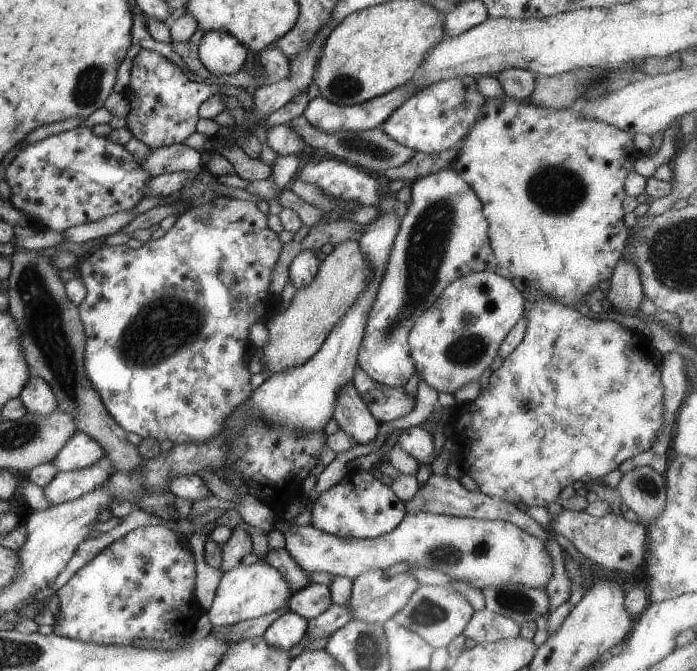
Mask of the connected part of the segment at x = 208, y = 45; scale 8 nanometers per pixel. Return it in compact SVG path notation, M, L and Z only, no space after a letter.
M205 30L198 43L199 61L211 75L231 75L243 66L248 51L223 30Z

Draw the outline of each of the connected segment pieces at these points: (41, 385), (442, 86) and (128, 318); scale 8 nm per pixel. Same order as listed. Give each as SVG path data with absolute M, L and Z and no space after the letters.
M29 375L18 398L25 408L25 412L35 416L47 416L57 407L55 396L45 380Z
M466 75L433 83L405 100L376 128L414 153L435 154L448 150L457 140L465 138L475 124L479 108L487 100L478 92L476 81L477 78Z
M219 196L199 208L191 208L183 212L161 238L144 242L137 250L132 250L126 244L121 246L103 244L81 260L79 274L85 286L85 298L77 305L77 310L85 336L83 360L85 375L88 376L93 390L97 392L112 420L134 440L151 438L159 443L168 440L177 446L187 442L191 444L207 442L221 430L225 418L233 412L233 408L243 404L243 400L247 400L251 395L252 388L249 384L251 374L248 366L243 364L243 356L248 348L247 330L251 324L255 322L265 324L269 319L272 298L269 292L269 278L271 278L275 260L279 256L279 250L283 246L279 242L278 234L269 230L266 218L256 208L256 204L251 204L247 200Z

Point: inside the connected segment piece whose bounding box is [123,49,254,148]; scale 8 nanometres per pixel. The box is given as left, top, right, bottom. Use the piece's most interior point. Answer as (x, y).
(163, 102)

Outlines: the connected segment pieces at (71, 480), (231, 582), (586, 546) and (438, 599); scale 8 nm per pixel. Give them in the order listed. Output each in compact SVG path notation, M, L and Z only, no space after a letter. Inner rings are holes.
M102 457L92 466L58 472L51 482L42 488L43 494L51 506L73 501L107 482L107 478L111 478L110 469L109 459Z
M262 560L253 562L249 566L239 563L235 568L222 574L213 602L205 613L212 626L232 625L283 608L285 604L288 604L290 595L285 578L275 568Z
M562 509L556 516L551 516L555 534L562 536L581 555L591 558L595 565L609 571L623 572L625 577L631 578L632 574L643 568L643 552L645 552L645 527L639 522L629 522L621 514L609 513L605 517L594 518L585 512L574 512Z
M422 584L414 588L407 598L407 602L391 616L391 620L395 620L399 626L411 630L413 634L417 634L433 650L446 647L456 636L462 634L465 626L471 620L473 612L471 602L457 592L451 592L446 585Z

